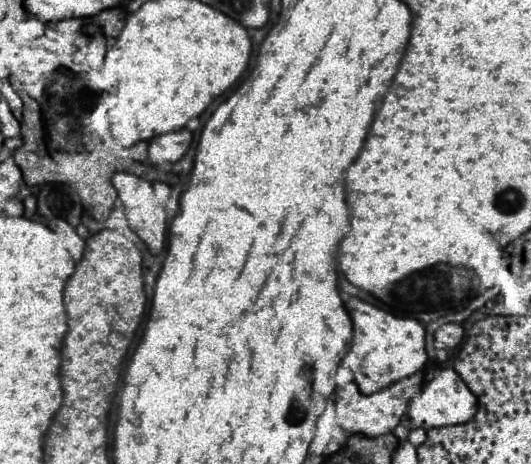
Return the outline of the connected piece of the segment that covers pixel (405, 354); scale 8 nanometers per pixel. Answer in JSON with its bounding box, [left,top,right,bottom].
[342,297,426,393]

